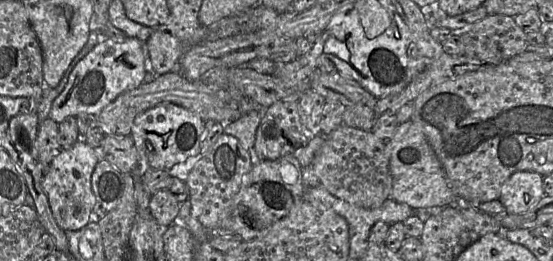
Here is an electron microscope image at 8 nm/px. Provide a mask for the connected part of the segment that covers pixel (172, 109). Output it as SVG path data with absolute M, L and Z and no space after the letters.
M162 102L138 114L131 137L139 153L139 166L169 170L200 151L204 121L194 112L171 102Z

